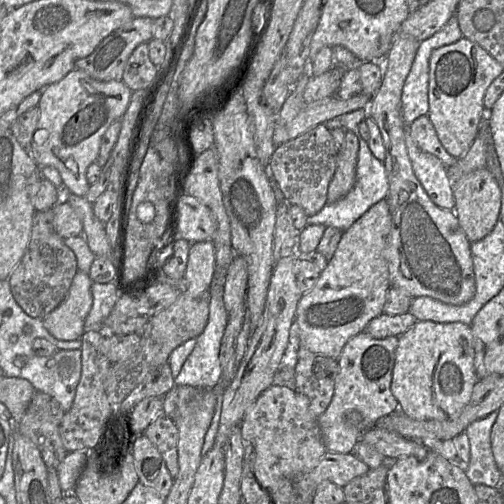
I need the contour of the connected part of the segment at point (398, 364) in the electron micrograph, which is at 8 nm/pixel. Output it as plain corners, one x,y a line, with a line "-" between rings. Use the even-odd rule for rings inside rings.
416,321
398,337
390,387
391,393
399,403
398,410
415,420
445,421
458,417
470,401
473,388
478,381
474,359
474,342
470,326
463,323

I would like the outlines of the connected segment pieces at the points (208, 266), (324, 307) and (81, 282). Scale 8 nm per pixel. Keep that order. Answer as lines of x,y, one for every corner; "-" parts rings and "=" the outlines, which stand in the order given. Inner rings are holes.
213,241
191,243
182,293
200,298
205,291
209,290
215,268
216,255
=
383,199
343,232
333,258
314,287
299,300
294,331
300,346
338,360
346,343
365,332
368,323
384,313
386,295
391,287
384,249
391,225
388,202
=
76,272
65,300
42,319
52,336
63,341
82,337
85,319
93,303
92,283
88,274

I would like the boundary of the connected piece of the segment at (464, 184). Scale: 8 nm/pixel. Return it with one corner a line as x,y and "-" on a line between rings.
487,167
470,172
453,183
454,212
472,243
483,239
494,228
501,208
501,189

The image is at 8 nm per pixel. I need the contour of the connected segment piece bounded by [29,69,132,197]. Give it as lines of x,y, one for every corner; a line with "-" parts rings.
73,69
60,81
42,90
37,107
39,119
32,136
29,153
39,167
54,167
60,174
63,186
68,192
84,197
89,190
86,179
88,166
95,162
103,134
116,120
125,113
131,99
132,91
120,81
98,81
88,76
84,71

